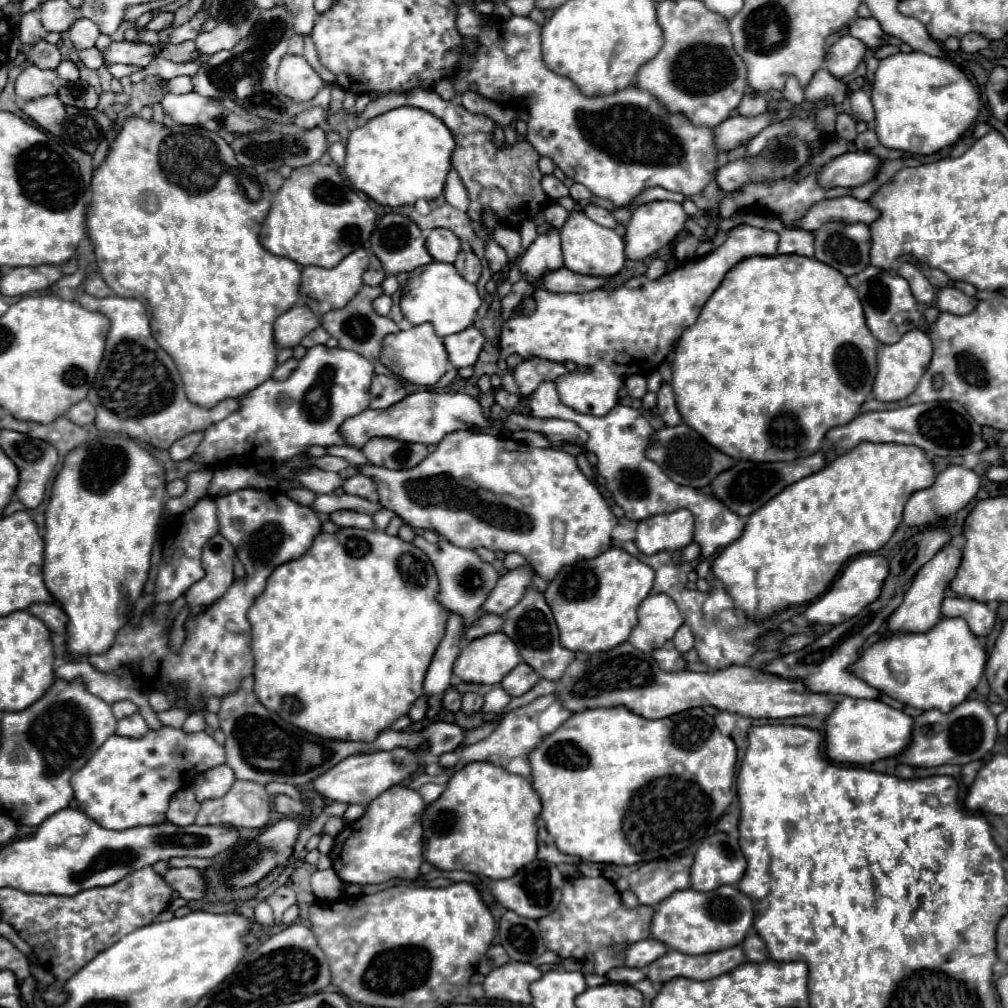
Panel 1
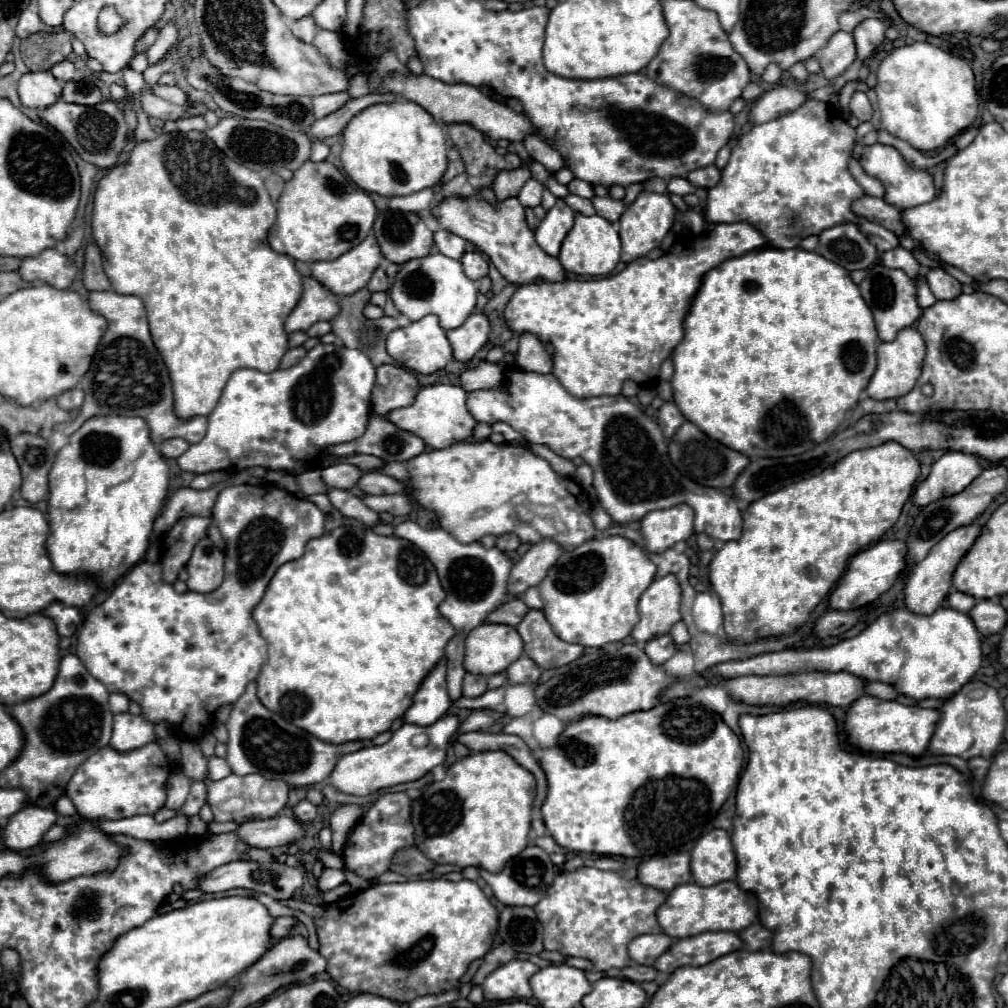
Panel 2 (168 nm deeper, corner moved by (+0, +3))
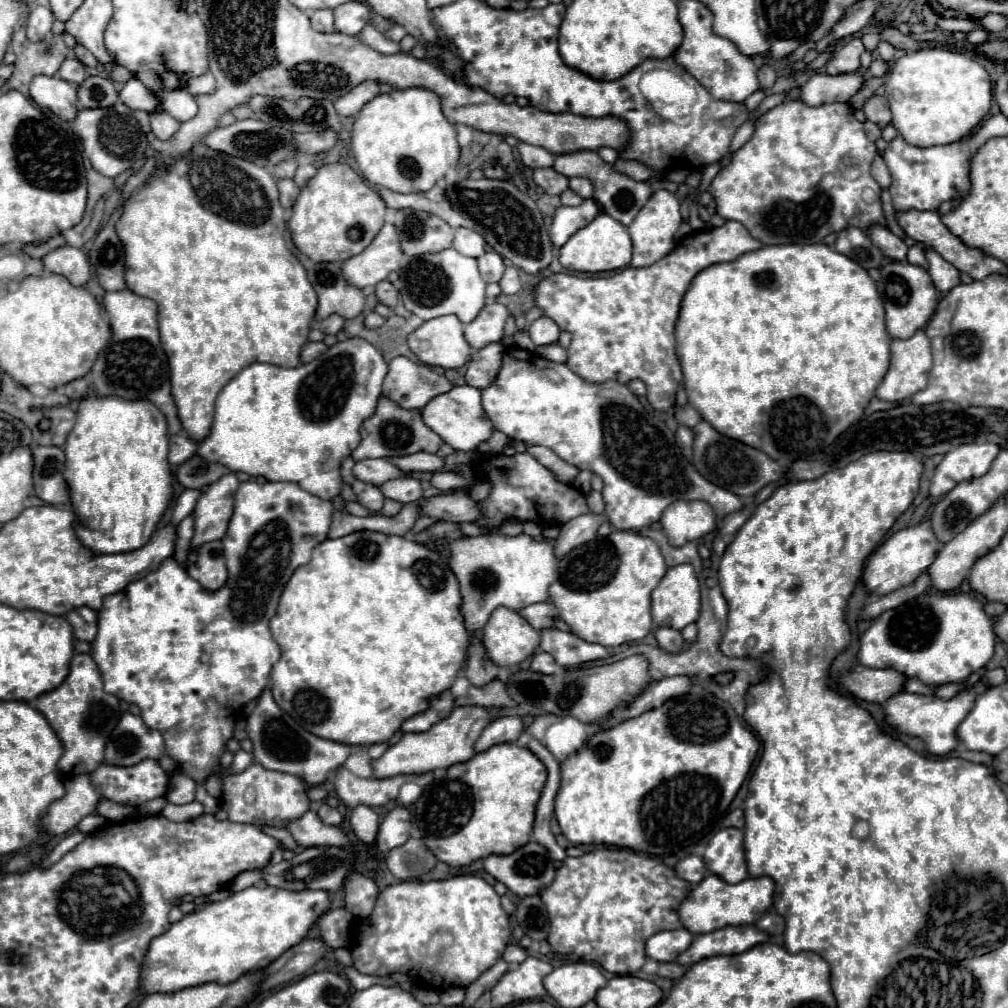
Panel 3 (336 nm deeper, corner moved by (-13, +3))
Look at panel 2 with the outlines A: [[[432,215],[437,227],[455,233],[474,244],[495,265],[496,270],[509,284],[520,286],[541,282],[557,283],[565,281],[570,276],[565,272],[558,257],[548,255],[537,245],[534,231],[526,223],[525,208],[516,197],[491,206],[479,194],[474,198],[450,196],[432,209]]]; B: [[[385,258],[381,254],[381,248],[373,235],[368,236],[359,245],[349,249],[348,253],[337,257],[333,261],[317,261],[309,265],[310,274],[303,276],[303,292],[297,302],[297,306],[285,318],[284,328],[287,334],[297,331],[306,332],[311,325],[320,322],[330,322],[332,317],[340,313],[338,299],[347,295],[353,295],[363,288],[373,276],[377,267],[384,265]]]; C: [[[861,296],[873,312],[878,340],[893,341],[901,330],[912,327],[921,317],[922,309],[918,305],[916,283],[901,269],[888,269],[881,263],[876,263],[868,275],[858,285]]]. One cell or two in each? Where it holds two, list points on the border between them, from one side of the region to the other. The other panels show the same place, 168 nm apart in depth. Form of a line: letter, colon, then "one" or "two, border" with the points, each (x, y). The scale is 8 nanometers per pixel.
A: one
B: two, border (310, 274), (324, 286), (337, 299)
C: one

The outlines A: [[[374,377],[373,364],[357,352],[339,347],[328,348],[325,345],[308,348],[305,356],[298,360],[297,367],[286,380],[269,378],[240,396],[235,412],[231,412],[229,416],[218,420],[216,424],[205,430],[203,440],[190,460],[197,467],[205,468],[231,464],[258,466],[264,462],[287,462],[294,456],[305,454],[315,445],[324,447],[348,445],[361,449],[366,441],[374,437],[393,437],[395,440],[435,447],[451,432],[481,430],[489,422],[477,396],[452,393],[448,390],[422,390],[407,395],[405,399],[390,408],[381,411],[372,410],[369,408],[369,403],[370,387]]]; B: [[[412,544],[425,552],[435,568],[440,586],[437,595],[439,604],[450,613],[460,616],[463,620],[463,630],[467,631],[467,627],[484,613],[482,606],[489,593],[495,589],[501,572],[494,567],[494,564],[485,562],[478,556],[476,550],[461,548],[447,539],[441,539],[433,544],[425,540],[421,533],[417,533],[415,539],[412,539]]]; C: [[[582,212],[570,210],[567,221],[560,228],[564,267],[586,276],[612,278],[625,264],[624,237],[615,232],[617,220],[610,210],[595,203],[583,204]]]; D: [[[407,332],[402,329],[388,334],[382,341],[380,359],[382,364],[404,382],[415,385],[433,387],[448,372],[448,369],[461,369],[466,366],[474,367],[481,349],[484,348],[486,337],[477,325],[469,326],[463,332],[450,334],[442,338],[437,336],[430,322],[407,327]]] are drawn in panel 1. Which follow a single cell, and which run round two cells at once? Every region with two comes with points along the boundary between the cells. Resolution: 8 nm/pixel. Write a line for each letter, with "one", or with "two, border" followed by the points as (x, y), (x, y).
A: two, border (369, 408), (349, 417), (340, 426), (339, 433), (348, 444)
B: one
C: two, border (583, 211), (590, 219), (613, 229)
D: two, border (442, 338), (446, 352), (450, 365)

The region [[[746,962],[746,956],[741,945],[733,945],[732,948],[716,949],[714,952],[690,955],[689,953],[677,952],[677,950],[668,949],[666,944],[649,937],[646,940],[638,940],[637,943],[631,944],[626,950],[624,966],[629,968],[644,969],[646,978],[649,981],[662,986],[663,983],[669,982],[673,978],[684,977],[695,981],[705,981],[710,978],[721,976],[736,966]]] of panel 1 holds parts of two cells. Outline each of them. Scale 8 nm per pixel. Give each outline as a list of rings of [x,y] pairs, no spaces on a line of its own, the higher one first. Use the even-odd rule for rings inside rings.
[[[656,938],[638,940],[626,950],[624,966],[629,968],[644,969],[651,962],[661,958],[668,951],[668,946]]]
[[[741,945],[732,948],[716,949],[714,952],[690,955],[668,949],[661,958],[657,958],[644,968],[649,981],[662,986],[673,978],[684,977],[695,981],[705,981],[721,976],[736,966],[746,962]]]

